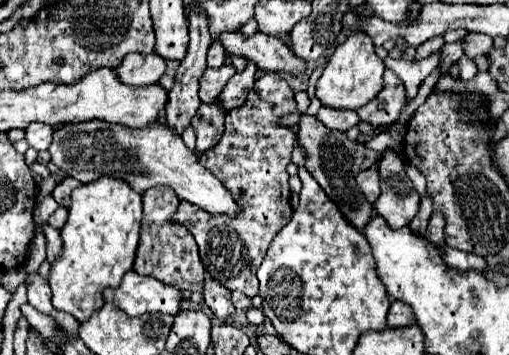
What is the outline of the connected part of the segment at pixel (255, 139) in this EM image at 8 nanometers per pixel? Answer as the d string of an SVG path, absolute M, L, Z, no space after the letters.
M267 73L263 77L259 77L253 85L253 89L249 91L247 101L237 107L235 111L229 111L225 117L225 133L221 137L221 141L217 143L217 147L213 147L211 151L201 155L201 163L203 167L207 167L213 175L217 175L217 179L221 179L221 183L233 193L233 197L237 199L237 203L241 203L243 211L235 217L229 215L207 215L207 211L181 201L177 213L173 215L173 221L179 225L185 225L191 235L195 237L197 245L199 245L199 255L201 261L205 265L205 271L219 281L223 287L231 289L231 291L243 291L249 297L255 297L259 293L259 281L255 279L255 271L259 269L261 261L265 259L265 253L273 241L273 237L291 221L291 191L289 191L289 175L287 175L287 165L291 161L291 151L293 151L293 141L295 141L295 133L291 127L279 127L277 121L289 113L297 111L295 99L293 99L293 91L287 85L285 79L281 79L277 73Z

